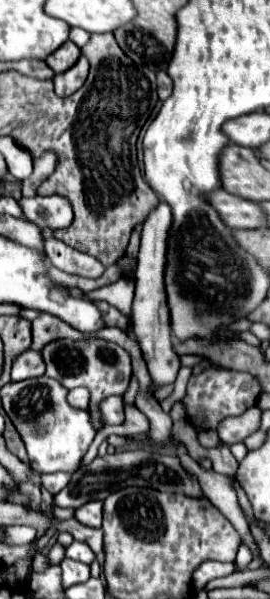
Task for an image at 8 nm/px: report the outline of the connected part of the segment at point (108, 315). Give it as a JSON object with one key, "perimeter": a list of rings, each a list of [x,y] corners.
{"perimeter":[[[93,301],[95,305],[97,305],[97,309],[101,311],[101,315],[103,315],[103,323],[107,325],[107,327],[119,327],[119,329],[123,329],[123,331],[129,331],[129,317],[125,317],[119,309],[115,309],[113,305],[109,305],[107,301]]]}

